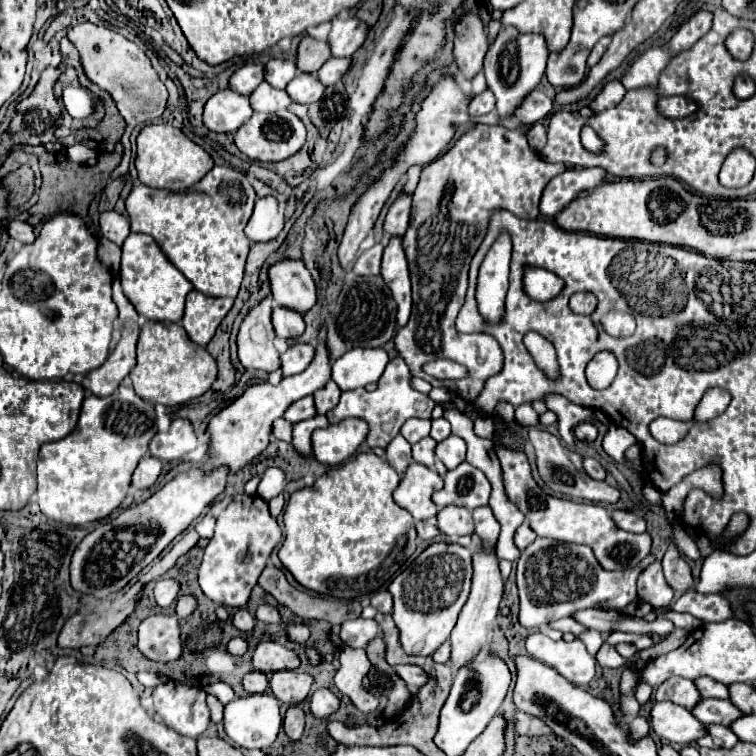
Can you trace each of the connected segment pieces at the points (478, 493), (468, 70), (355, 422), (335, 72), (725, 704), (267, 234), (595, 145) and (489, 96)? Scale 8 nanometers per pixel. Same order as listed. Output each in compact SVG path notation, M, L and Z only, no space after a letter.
M462 462L454 470L446 472L444 488L432 494L432 500L438 508L444 508L448 504L476 508L488 504L488 496L490 482L484 478L484 474L474 466L468 466L468 462Z
M468 14L454 26L454 58L462 78L472 80L482 70L482 60L488 50L484 24L476 14Z
M348 418L334 426L312 432L312 456L322 464L346 462L364 444L368 426L360 418Z
M330 58L316 72L316 76L320 78L320 82L324 82L324 86L332 86L342 78L342 74L348 70L348 66L350 66L350 60L346 60L346 58Z
M706 698L702 700L692 714L696 714L696 718L702 724L722 724L722 726L730 726L736 718L744 716L730 700L712 700Z
M266 196L258 198L254 206L254 214L246 224L246 236L250 242L268 242L280 234L284 226L284 216L278 208L276 198Z
M582 126L582 144L588 148L588 150L592 150L592 152L596 152L598 148L602 150L602 146L604 146L604 142L598 138L598 134L594 134L594 130L590 128L590 126Z
M484 90L482 94L474 96L470 102L468 102L468 114L474 114L474 116L482 116L482 114L488 114L494 110L494 94L490 90Z

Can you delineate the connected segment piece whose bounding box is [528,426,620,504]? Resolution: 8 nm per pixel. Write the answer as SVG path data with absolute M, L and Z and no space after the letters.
M530 426L528 428L528 440L532 442L534 446L534 452L536 452L536 462L538 462L538 474L540 474L540 480L554 492L554 494L562 494L562 496L570 496L570 498L580 498L580 500L588 500L588 502L598 502L598 504L604 504L604 502L616 502L620 492L616 488L612 488L610 484L606 482L596 482L592 480L584 470L582 470L582 456L572 452L570 448L562 446L560 440L550 434L548 430L542 430L542 428L536 428L536 426Z

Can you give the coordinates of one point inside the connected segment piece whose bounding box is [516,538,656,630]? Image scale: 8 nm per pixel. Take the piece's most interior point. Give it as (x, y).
(554, 579)

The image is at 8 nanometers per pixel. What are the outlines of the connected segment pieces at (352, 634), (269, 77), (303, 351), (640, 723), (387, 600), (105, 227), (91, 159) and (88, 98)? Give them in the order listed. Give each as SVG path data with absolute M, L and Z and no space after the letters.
M358 618L358 620L346 620L342 624L342 642L352 646L352 648L366 648L368 642L372 638L378 636L378 622L376 620L364 620L364 618Z
M268 60L264 66L264 80L274 88L286 88L296 76L296 64L290 60Z
M292 344L282 356L282 372L284 376L292 376L308 368L308 364L314 360L314 348L310 344Z
M637 716L629 725L628 738L630 742L637 742L650 732L649 719L643 716Z
M380 590L372 596L372 606L380 612L392 612L392 594L388 590Z
M114 210L100 214L100 236L112 240L114 244L121 247L128 234L130 234L130 222L126 216Z
M72 144L66 148L66 154L72 162L78 164L94 164L96 162L96 152L84 144Z
M68 86L62 94L62 100L64 100L66 110L74 118L86 118L94 110L94 96L82 86L76 86L76 88Z

